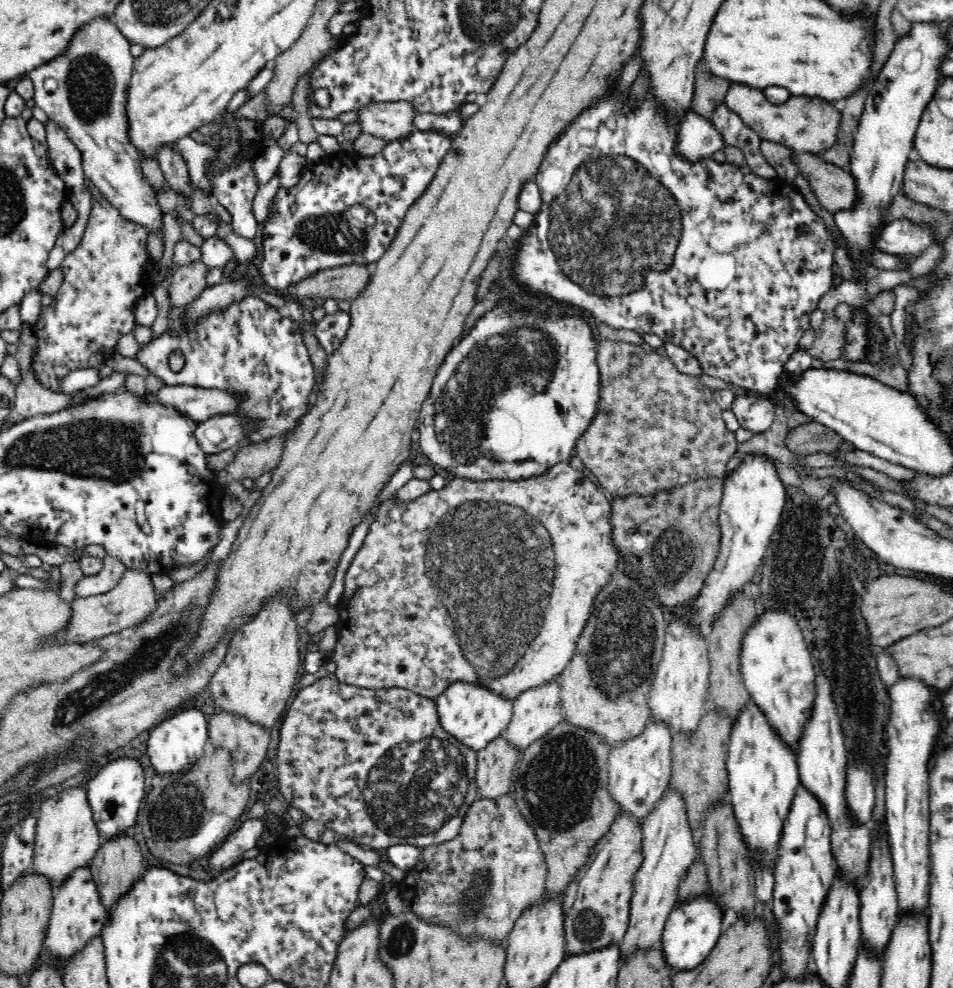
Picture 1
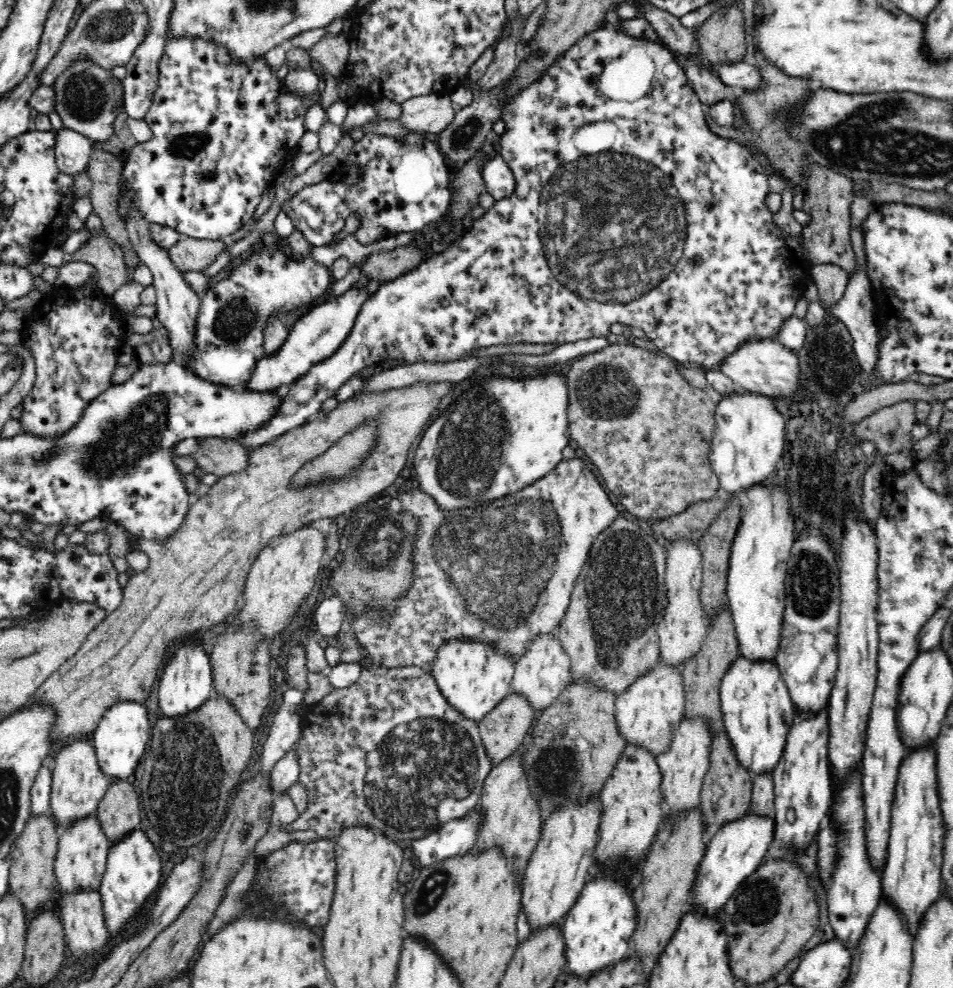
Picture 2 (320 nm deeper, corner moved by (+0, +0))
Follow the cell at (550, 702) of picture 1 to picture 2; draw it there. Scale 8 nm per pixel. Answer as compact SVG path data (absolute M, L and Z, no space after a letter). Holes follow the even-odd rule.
M548 632L548 634L534 636L534 640L526 646L524 654L514 663L515 672L511 680L512 691L523 694L535 710L548 708L558 698L558 694L573 680L570 657L559 641L557 633Z

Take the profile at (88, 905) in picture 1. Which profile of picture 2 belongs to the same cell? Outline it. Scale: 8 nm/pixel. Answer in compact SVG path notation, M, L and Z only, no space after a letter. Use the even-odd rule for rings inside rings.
M92 812L88 814L88 817L80 818L78 821L62 824L58 827L58 834L54 872L61 895L85 889L99 890L104 870L106 870L109 847L112 843L104 835L96 813Z

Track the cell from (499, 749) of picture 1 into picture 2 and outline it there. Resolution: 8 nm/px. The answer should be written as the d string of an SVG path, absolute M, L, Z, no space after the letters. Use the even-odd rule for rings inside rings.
M511 691L478 720L481 739L494 765L527 742L526 732L534 722L534 711L523 694Z

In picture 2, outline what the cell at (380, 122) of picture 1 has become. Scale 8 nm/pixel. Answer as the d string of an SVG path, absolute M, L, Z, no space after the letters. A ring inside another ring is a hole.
M422 95L409 98L401 104L402 115L399 121L402 126L416 134L438 134L453 122L458 108L449 95Z

